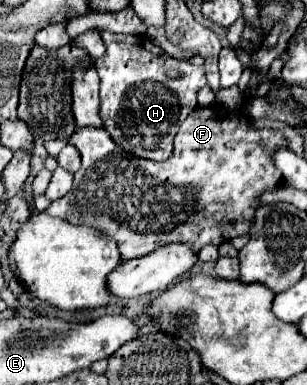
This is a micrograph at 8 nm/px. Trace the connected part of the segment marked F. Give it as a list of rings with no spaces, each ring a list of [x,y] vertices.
[[[217,106],[195,108],[187,116],[187,120],[177,132],[173,156],[165,162],[147,162],[143,158],[131,156],[129,152],[119,148],[101,128],[79,128],[71,136],[69,144],[79,150],[83,164],[75,172],[71,192],[61,200],[51,202],[45,212],[49,216],[63,218],[71,224],[83,224],[105,232],[117,242],[121,260],[145,256],[157,246],[165,246],[171,242],[185,242],[195,252],[199,252],[207,244],[221,246],[223,242],[235,236],[247,234],[255,210],[261,206],[261,194],[267,190],[275,190],[279,184],[283,184],[283,176],[273,164],[273,154],[279,148],[289,146],[283,134],[267,126],[255,126],[251,118],[243,112],[219,116]]]

